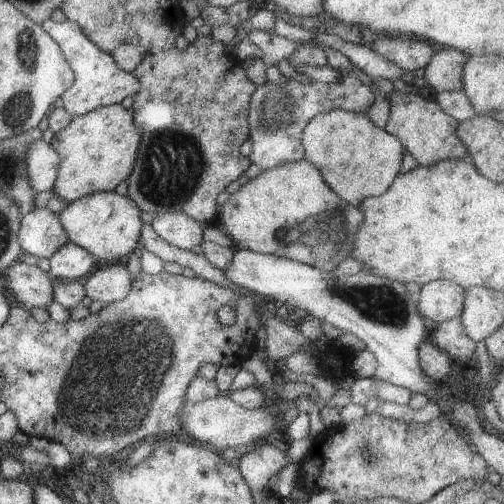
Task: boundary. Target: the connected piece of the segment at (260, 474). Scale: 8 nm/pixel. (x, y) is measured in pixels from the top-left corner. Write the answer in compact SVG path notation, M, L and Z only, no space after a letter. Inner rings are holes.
M261 443L238 458L238 471L247 484L250 493L255 488L263 488L270 476L286 465L286 454L271 443Z

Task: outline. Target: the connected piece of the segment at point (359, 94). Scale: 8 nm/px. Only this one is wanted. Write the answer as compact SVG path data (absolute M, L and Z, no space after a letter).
M344 73L341 80L332 83L309 81L307 83L295 79L287 79L282 83L265 81L256 86L246 116L248 122L248 138L251 152L248 159L261 170L267 170L284 162L300 161L304 158L301 144L301 133L308 120L322 112L342 108L354 113L365 113L373 104L375 96L371 87L361 83L355 73Z

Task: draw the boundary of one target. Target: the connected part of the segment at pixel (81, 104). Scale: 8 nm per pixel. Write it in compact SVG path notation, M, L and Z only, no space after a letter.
M45 19L41 24L43 30L57 43L62 57L73 71L71 86L61 94L63 108L70 115L84 115L90 110L112 104L120 104L125 96L134 96L140 89L138 78L133 73L121 70L113 57L97 48L84 34L80 26L69 19L55 22Z

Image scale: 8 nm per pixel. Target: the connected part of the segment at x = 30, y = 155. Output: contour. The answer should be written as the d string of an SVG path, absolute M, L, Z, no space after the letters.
M43 139L30 142L24 152L26 179L33 192L51 191L58 173L58 154Z

